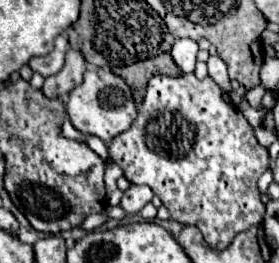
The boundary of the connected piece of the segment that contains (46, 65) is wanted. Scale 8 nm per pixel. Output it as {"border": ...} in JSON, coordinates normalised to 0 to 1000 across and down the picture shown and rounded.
{"border":[[[219,129],[219,137],[204,137],[204,152],[197,152],[190,198],[168,205],[168,213],[147,213],[147,221],[118,221],[118,228],[104,236],[104,251],[111,251],[118,274],[140,274],[154,297],[168,297],[168,289],[183,289],[183,281],[204,281],[204,274],[226,259],[226,243],[233,243],[233,198],[240,198],[240,190],[247,190],[240,137]]]}

